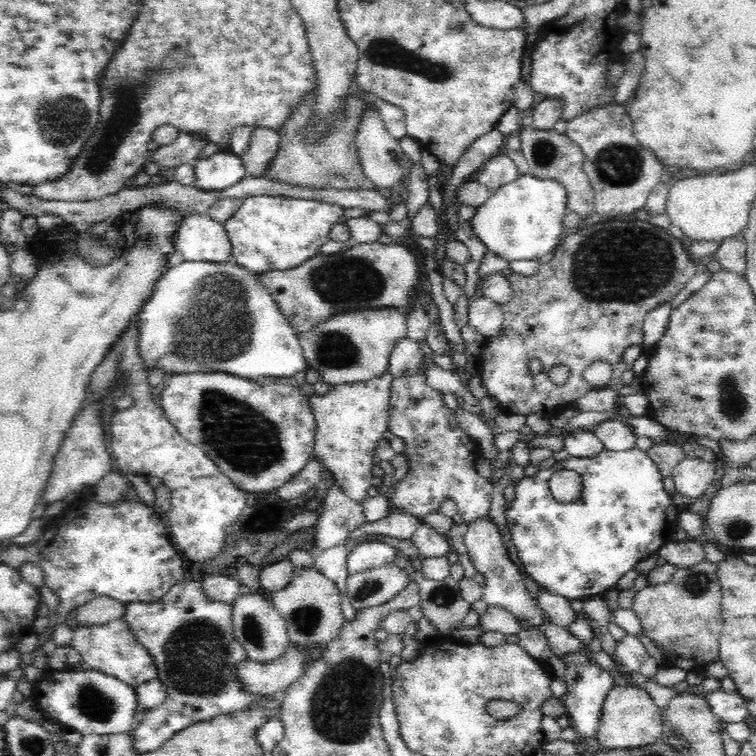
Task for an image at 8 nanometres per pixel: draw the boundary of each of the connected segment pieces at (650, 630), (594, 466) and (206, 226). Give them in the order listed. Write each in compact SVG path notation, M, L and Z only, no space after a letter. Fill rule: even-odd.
M700 562L681 568L668 583L648 585L635 595L632 609L642 623L642 633L650 636L661 665L676 665L688 672L702 672L706 664L720 660L722 632L722 588L717 575L719 563Z
M634 448L628 451L604 450L594 457L571 457L543 465L533 476L519 480L512 506L505 511L506 526L514 542L524 570L540 590L583 600L617 589L618 581L628 570L671 540L680 510L662 485L663 476L646 451ZM558 470L574 470L582 476L582 496L576 502L558 502L550 492L549 482Z
M207 214L186 215L176 229L173 245L185 261L232 261L232 245L224 224Z

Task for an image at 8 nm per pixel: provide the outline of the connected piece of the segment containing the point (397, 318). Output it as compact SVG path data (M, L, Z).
M392 307L354 310L333 315L312 331L298 336L304 359L309 368L322 374L324 383L366 382L389 371L395 345L407 338L407 316L403 310Z

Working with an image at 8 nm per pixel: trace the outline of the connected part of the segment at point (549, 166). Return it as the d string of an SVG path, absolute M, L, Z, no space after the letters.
M532 127L520 128L518 130L521 138L521 151L529 164L529 173L540 179L552 178L562 183L568 195L566 210L576 215L590 216L593 213L594 191L592 183L588 180L588 174L584 171L584 153L580 146L566 133L558 133L555 129L538 130Z

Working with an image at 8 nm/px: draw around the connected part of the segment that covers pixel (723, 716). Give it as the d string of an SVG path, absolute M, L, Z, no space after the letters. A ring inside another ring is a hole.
M722 689L709 693L702 693L712 709L712 713L722 725L728 722L744 722L750 712L746 707L747 699L741 697L736 691L726 692Z

